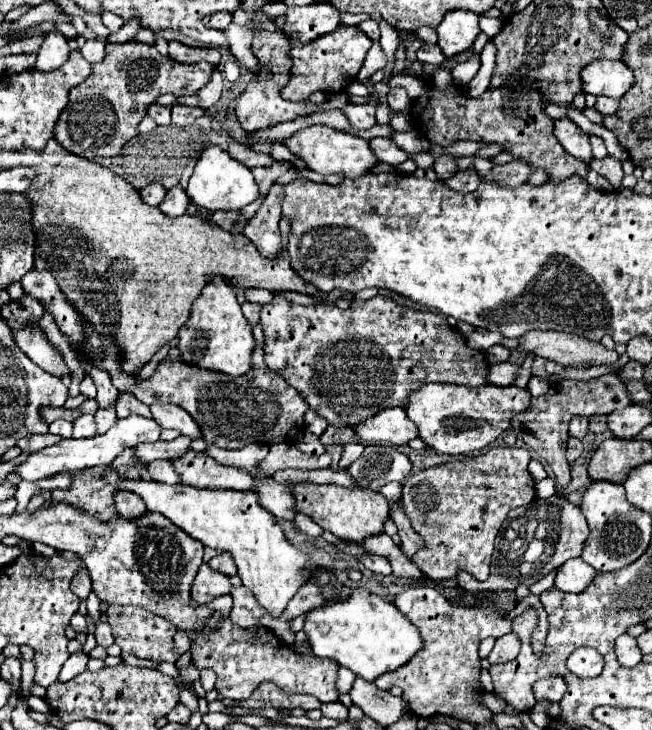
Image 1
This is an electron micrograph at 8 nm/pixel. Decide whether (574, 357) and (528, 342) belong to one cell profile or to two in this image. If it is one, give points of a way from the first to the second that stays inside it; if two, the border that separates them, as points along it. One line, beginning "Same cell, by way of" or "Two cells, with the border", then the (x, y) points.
Same cell, by way of (576, 351)

